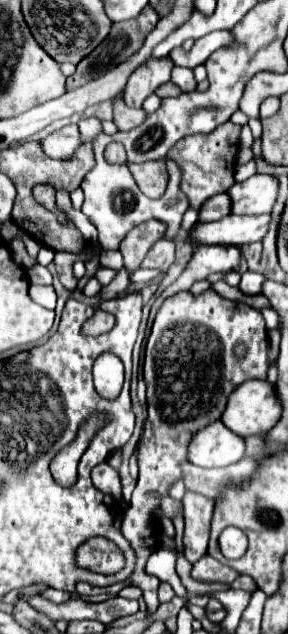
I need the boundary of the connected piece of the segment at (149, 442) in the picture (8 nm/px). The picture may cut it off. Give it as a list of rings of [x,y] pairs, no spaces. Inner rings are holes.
[[[208,288],[200,294],[192,294],[190,290],[186,292],[176,292],[174,296],[166,298],[156,314],[156,320],[152,324],[152,332],[146,344],[146,356],[144,356],[144,382],[146,382],[146,396],[148,396],[148,418],[144,426],[144,436],[138,444],[136,458],[138,458],[138,482],[132,492],[130,508],[124,514],[122,522],[122,536],[130,542],[130,546],[136,552],[136,568],[132,576],[128,578],[128,584],[134,584],[142,588],[144,600],[148,604],[148,614],[152,614],[158,608],[158,584],[160,580],[156,576],[146,574],[144,566],[148,556],[158,548],[158,516],[156,510],[160,506],[158,498],[152,496],[152,492],[168,494],[168,486],[176,480],[182,478],[180,472],[180,462],[186,460],[186,446],[194,432],[200,428],[208,426],[210,422],[216,422],[222,416],[224,404],[228,402],[230,392],[240,386],[244,380],[250,378],[260,378],[264,380],[268,372],[268,332],[262,314],[256,308],[250,308],[244,302],[234,302],[228,298],[222,298],[214,288]],[[236,344],[246,344],[248,354],[246,358],[236,358],[234,356],[234,346]]]

